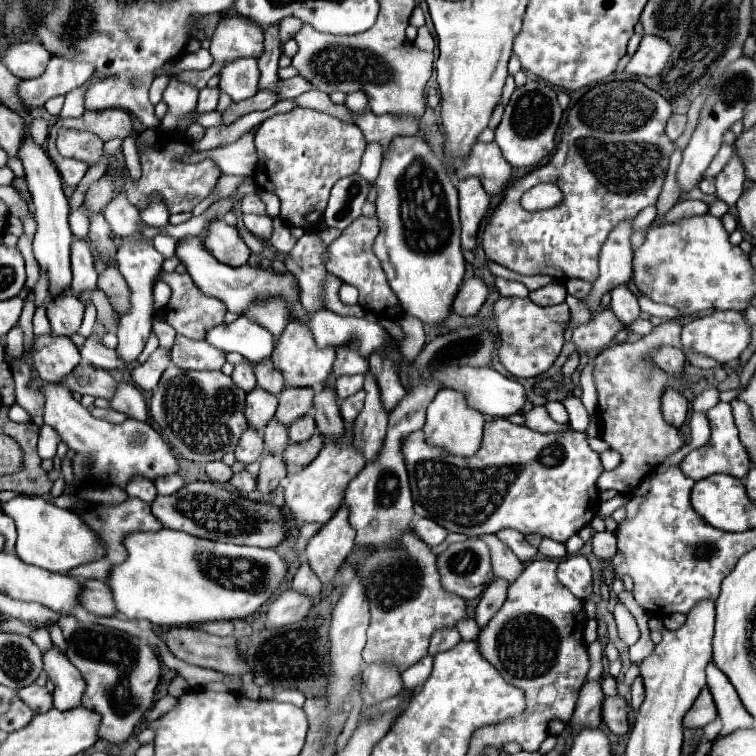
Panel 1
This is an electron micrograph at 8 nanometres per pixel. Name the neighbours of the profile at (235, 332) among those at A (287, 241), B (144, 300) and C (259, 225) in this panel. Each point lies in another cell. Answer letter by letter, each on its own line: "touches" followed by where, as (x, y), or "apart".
A: apart
B: apart
C: apart

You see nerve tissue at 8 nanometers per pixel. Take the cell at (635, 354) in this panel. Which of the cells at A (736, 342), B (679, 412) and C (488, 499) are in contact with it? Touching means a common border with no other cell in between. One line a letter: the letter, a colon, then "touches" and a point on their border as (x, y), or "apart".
A: touches (681, 339)
B: touches (662, 412)
C: touches (597, 479)

